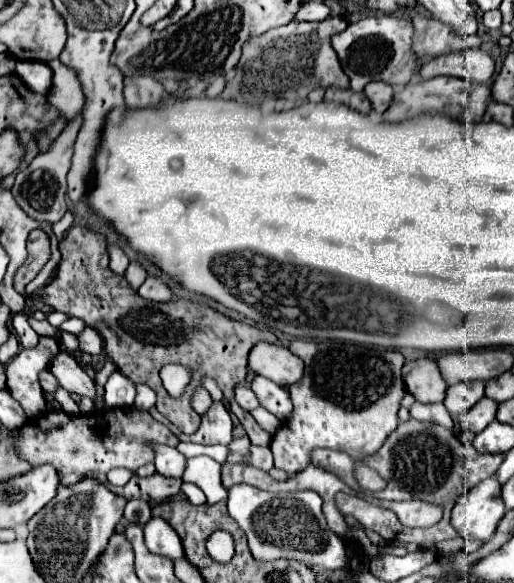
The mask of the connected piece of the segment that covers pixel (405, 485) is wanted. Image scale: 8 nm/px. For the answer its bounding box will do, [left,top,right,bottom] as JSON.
[366,419,464,549]

